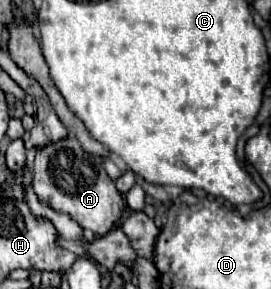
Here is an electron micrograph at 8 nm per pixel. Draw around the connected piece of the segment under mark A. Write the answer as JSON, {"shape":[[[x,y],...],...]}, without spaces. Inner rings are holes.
{"shape":[[[67,135],[59,141],[43,145],[35,155],[35,179],[33,189],[41,201],[61,213],[69,213],[83,229],[95,235],[105,235],[113,229],[123,211],[123,197],[117,191],[113,179],[103,169],[101,161],[81,149],[75,135]]]}

